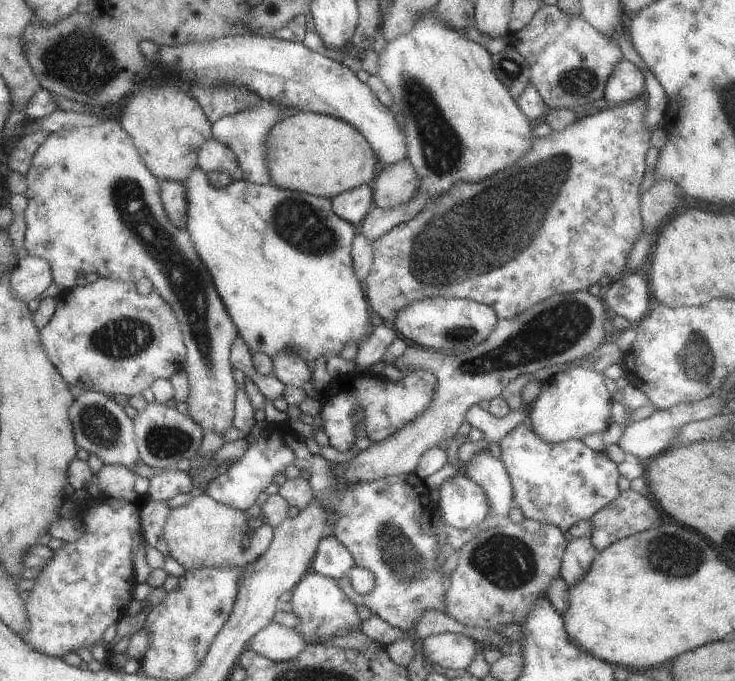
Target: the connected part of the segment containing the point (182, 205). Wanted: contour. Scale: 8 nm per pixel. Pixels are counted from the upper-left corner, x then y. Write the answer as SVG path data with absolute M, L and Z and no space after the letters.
M157 179L160 188L160 201L167 220L177 228L186 225L186 194L182 182Z

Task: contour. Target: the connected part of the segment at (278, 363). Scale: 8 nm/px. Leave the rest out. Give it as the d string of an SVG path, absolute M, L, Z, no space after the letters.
M281 351L271 358L272 375L283 386L294 386L301 389L311 376L307 366L293 351Z

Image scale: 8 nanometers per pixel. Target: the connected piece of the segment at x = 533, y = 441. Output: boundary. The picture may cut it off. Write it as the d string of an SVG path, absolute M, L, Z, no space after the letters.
M523 422L504 434L501 440L498 440L498 444L501 462L512 488L513 505L519 508L526 519L554 524L566 534L566 530L572 524L587 520L619 494L616 464L604 452L589 449L579 439L567 439L560 443L549 444L543 442Z

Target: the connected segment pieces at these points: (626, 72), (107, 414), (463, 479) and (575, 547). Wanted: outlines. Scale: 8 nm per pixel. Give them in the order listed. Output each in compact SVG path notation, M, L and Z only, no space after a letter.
M621 59L614 66L605 89L602 90L603 100L619 104L635 97L645 96L644 75L631 62Z
M88 389L79 393L69 405L68 419L72 424L77 448L83 448L89 455L95 454L103 465L119 465L134 472L138 452L134 443L132 420L109 395Z
M462 471L446 477L439 486L436 510L453 529L468 529L484 521L488 502L483 489Z
M583 537L569 539L560 558L559 576L568 587L573 586L581 580L598 554L599 551L593 548L589 539Z

